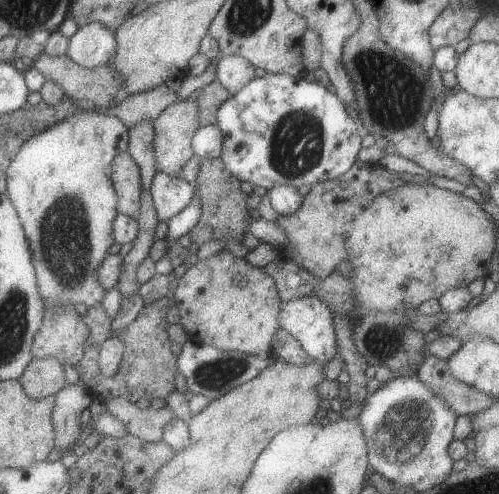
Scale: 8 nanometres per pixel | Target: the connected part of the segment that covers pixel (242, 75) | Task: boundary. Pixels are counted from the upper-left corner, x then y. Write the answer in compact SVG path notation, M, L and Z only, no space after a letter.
M239 56L219 57L215 66L215 81L231 95L244 88L255 77L255 68Z

